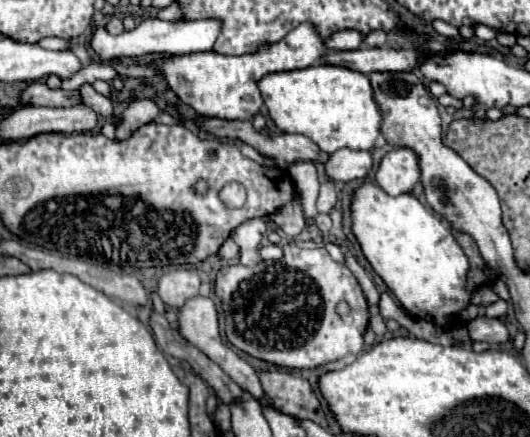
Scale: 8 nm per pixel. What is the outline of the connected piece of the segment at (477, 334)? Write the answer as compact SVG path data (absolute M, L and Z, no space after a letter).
M477 316L469 322L471 340L489 342L489 344L505 344L509 340L509 330L499 318L485 318Z

